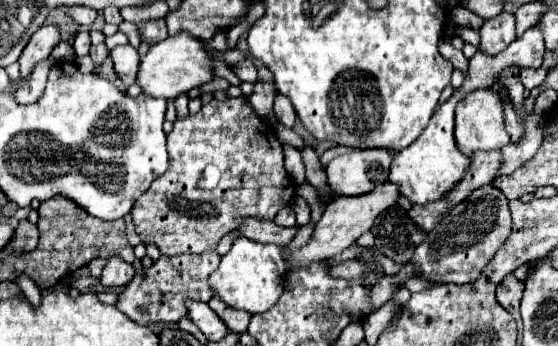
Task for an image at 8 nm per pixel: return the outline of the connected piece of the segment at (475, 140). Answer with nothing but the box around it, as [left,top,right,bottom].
[455,90,509,156]

